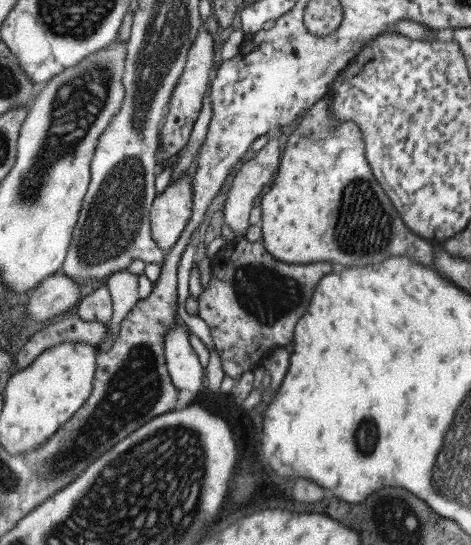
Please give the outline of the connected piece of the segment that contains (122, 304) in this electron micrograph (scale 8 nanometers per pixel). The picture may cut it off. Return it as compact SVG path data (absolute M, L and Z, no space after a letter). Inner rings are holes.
M127 270L113 273L107 278L106 288L113 302L114 314L111 320L111 334L105 338L100 350L112 348L120 330L120 322L136 306L136 302L139 300L138 276Z

